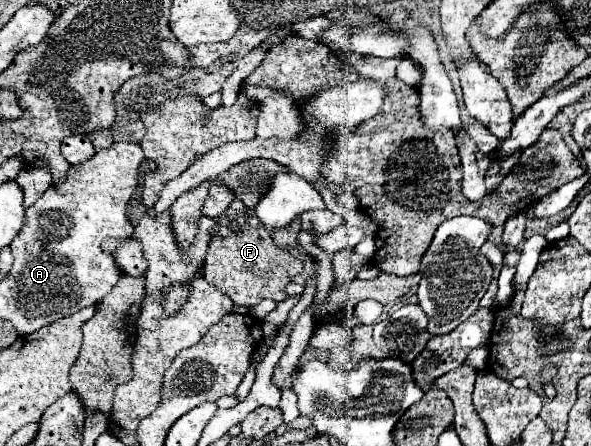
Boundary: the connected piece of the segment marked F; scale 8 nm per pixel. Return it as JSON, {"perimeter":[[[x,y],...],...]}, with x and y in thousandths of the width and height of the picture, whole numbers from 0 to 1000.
{"perimeter":[[[394,448],[387,466],[367,489],[367,516],[350,556],[343,619],[354,637],[367,641],[377,659],[384,659],[394,682],[425,691],[445,668],[479,677],[482,641],[509,605],[509,583],[503,583],[489,561],[469,556],[459,538],[455,516],[438,498],[428,471],[418,471],[408,448]]]}

